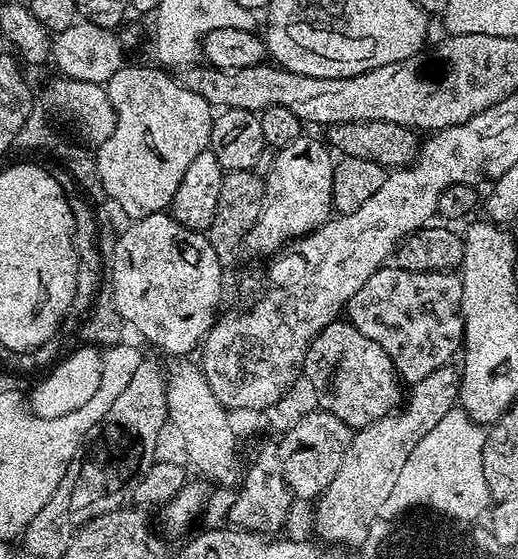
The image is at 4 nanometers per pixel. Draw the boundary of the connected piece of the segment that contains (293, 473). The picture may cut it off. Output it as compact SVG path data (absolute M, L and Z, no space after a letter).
M319 409L301 417L281 436L282 444L277 444L276 450L282 459L284 479L297 500L314 501L326 491L336 477L351 436L352 428L348 424L332 413Z

